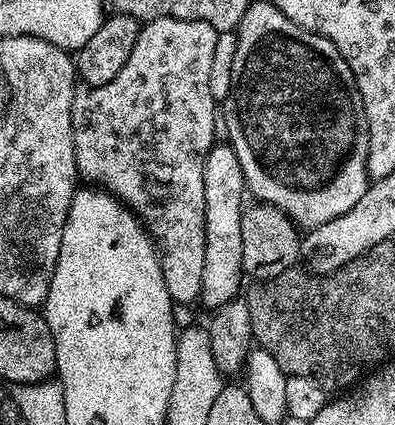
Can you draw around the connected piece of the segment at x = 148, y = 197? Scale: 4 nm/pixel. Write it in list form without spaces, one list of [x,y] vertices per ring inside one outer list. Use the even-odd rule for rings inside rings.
[[[151,18],[139,29],[138,39],[136,40],[136,48],[132,48],[132,56],[128,56],[128,64],[124,64],[124,68],[120,68],[120,72],[116,72],[116,76],[112,76],[112,80],[108,80],[108,84],[103,86],[88,86],[85,84],[79,85],[74,91],[74,99],[72,100],[72,136],[74,137],[74,155],[76,156],[76,168],[79,175],[83,179],[86,178],[87,183],[93,184],[95,187],[107,190],[114,197],[122,201],[136,217],[141,220],[146,228],[147,234],[154,240],[155,247],[158,252],[158,257],[162,260],[162,271],[164,272],[164,288],[168,288],[168,296],[171,302],[175,304],[194,304],[202,297],[202,285],[204,284],[204,252],[206,251],[206,225],[204,224],[204,164],[206,157],[211,148],[216,145],[214,138],[214,109],[216,103],[212,96],[212,87],[208,85],[208,72],[212,72],[212,56],[216,52],[216,40],[218,39],[219,31],[212,28],[212,24],[201,22],[200,20],[180,20],[179,18]]]

